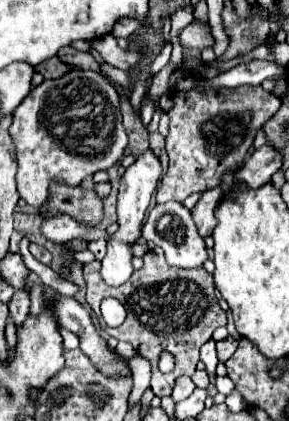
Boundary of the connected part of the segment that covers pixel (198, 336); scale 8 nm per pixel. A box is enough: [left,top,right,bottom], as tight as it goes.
[84,246,226,396]

